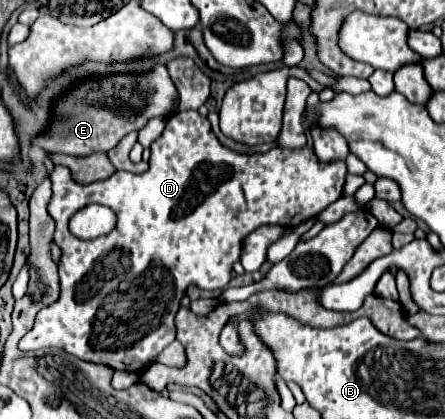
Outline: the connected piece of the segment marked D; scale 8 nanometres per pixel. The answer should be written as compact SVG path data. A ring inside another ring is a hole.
M180 111L170 117L164 133L152 143L150 169L146 173L134 175L116 171L106 181L78 185L72 181L68 167L56 165L50 179L52 199L48 203L48 213L56 223L54 241L62 249L62 259L58 265L60 297L52 305L38 311L32 331L20 339L20 349L34 351L42 347L60 347L78 359L138 373L150 363L152 357L174 341L174 315L186 287L226 287L232 265L240 259L242 239L256 227L296 227L324 211L330 203L342 197L346 163L322 163L308 145L294 151L276 147L268 153L240 155L216 139L210 129L210 121L198 111ZM90 203L110 207L116 215L116 227L104 237L84 241L68 231L68 221L76 211Z

